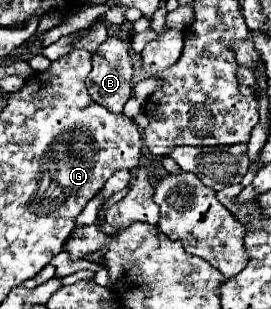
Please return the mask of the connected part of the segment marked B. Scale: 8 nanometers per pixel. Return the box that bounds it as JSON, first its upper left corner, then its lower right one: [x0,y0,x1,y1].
[85,31,133,111]

